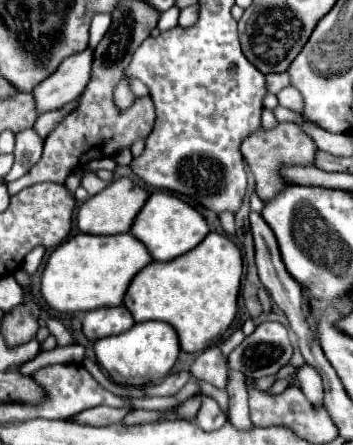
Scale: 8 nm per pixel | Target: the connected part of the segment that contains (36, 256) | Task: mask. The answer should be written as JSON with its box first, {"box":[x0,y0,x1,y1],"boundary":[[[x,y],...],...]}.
{"box":[22,247,44,273],"boundary":[[[36,247],[32,253],[28,253],[26,255],[26,259],[24,259],[24,265],[22,265],[22,269],[26,271],[26,273],[36,273],[36,269],[40,267],[40,263],[42,263],[42,257],[44,257],[44,247]]]}

